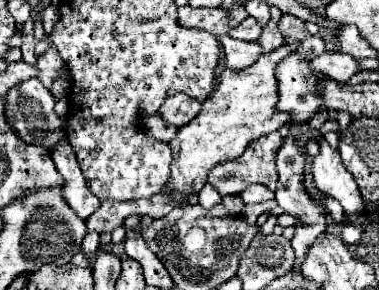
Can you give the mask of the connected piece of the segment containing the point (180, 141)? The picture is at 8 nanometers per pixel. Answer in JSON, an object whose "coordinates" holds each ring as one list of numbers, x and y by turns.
{"coordinates":[[298,44,292,46,280,46,278,50,272,50,270,54,260,56,252,66,246,70,224,70,220,74,220,84,214,88,214,92,204,100,202,110,198,116,178,128,176,136,172,138,172,170,166,186,162,192,182,192,182,198,186,200,190,194,198,194,202,186,206,184,206,174,212,166,232,160,244,152,244,148,258,136,270,134,278,128,282,128,290,116,288,114,276,114,274,106,278,102,278,82,274,76,274,70,278,62,294,52]]}

